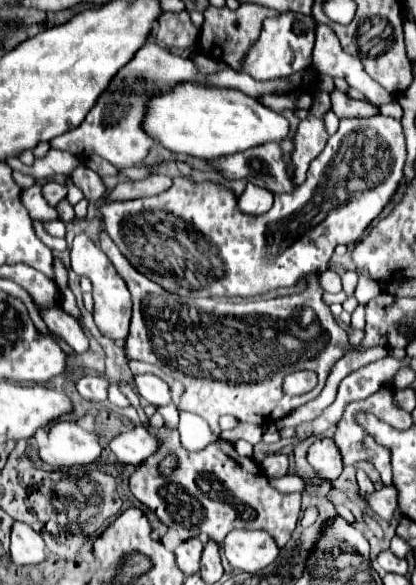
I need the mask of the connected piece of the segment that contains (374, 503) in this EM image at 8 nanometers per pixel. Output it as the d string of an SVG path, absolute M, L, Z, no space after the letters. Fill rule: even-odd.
M382 487L378 491L372 491L366 497L366 505L374 515L378 515L382 519L390 519L392 513L398 509L396 489L394 487Z

